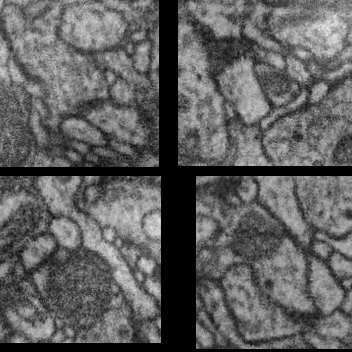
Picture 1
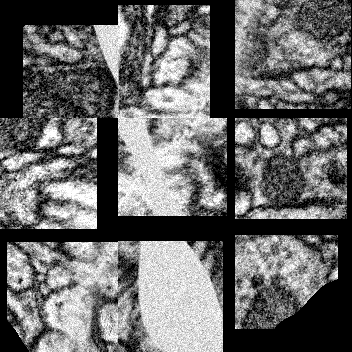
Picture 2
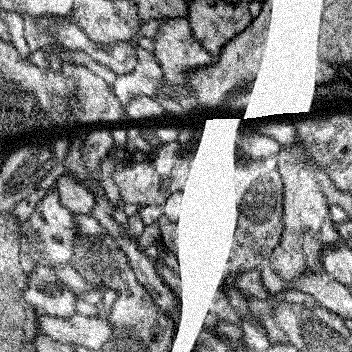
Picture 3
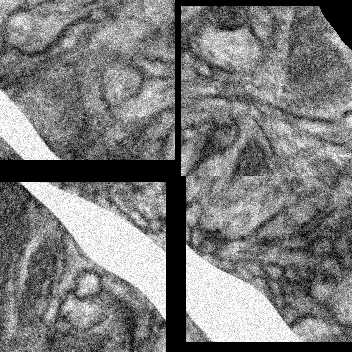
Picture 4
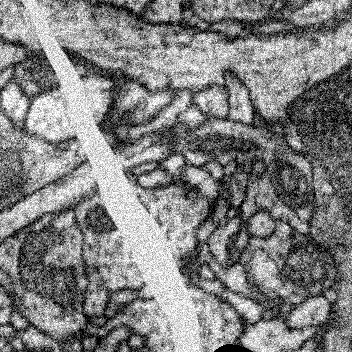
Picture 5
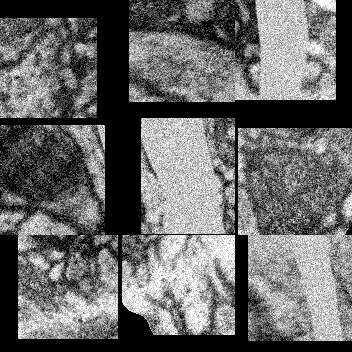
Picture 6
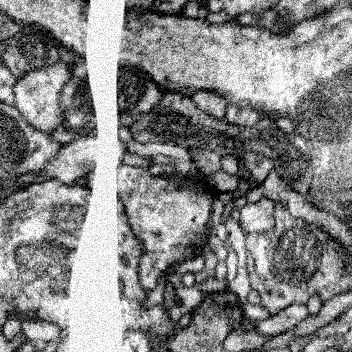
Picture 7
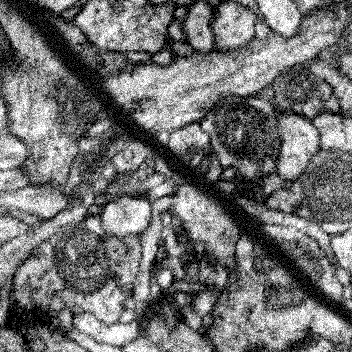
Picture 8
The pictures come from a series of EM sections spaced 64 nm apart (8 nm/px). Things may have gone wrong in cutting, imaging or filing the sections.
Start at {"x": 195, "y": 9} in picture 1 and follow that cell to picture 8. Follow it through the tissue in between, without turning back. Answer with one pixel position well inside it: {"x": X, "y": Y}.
{"x": 234, "y": 25}

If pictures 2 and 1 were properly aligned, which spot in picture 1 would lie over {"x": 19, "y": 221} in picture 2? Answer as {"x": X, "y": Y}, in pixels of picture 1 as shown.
{"x": 98, "y": 88}

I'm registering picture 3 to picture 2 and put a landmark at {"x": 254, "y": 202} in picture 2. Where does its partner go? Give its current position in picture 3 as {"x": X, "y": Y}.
{"x": 269, "y": 159}

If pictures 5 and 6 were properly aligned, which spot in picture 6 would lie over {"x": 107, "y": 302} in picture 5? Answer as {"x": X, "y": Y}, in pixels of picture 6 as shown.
{"x": 52, "y": 48}

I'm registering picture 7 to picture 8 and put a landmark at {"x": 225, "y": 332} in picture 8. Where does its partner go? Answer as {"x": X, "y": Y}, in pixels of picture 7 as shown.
{"x": 161, "y": 328}

